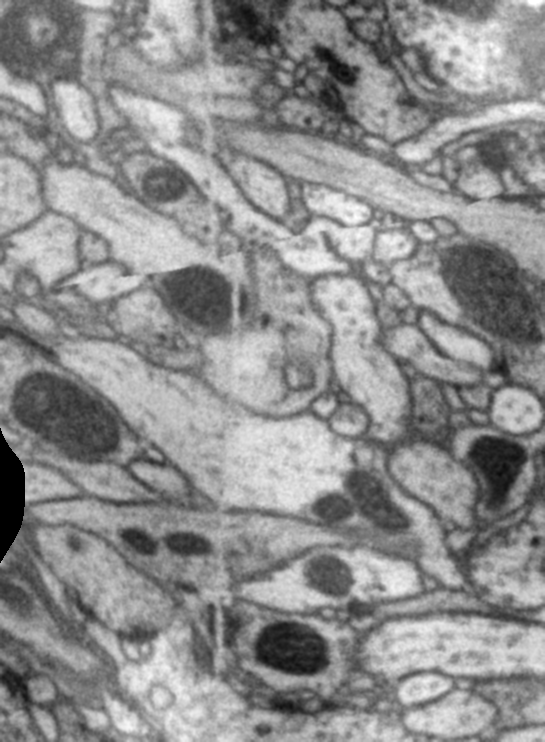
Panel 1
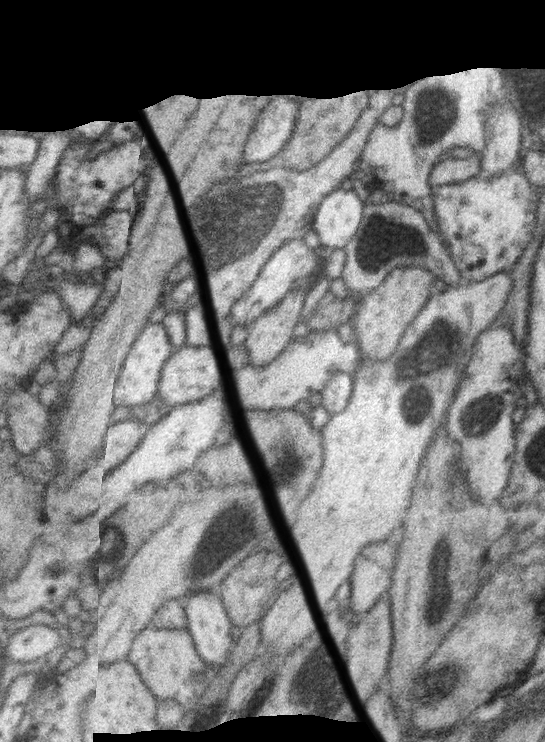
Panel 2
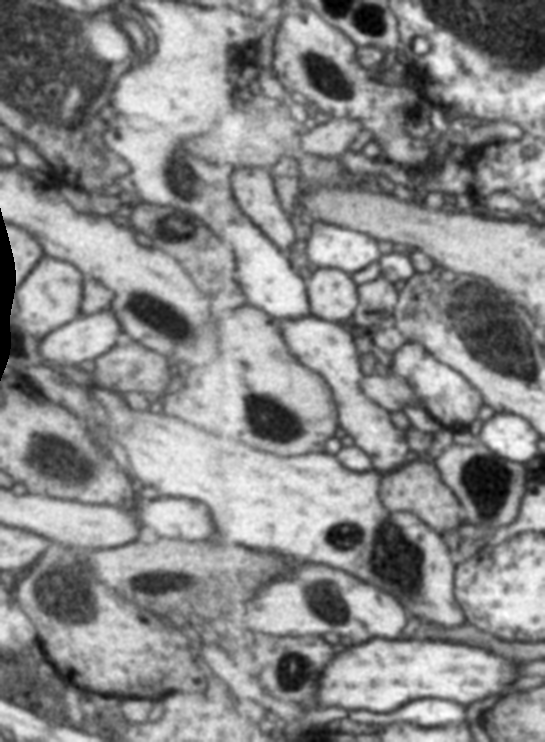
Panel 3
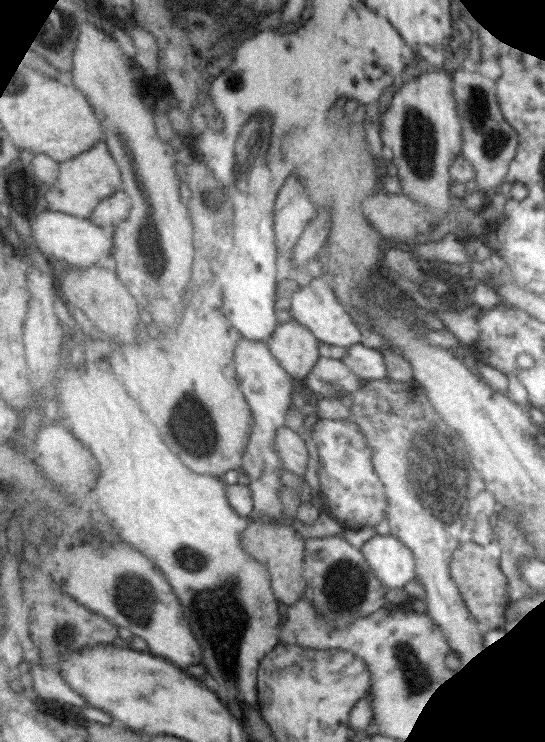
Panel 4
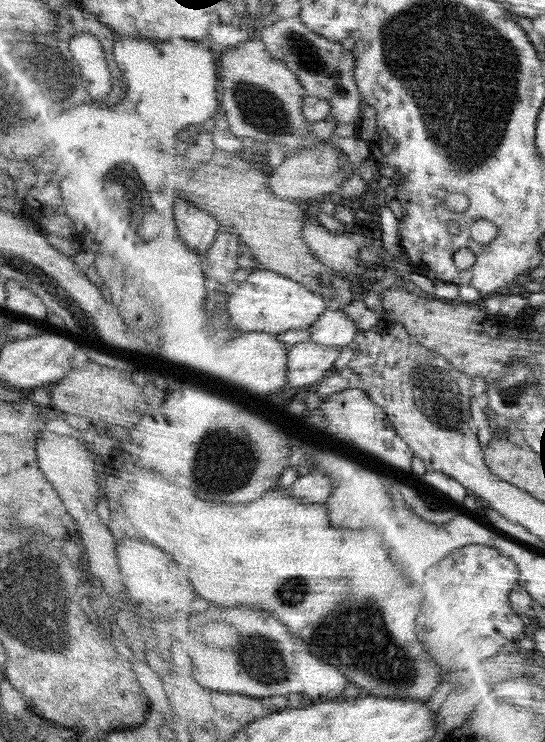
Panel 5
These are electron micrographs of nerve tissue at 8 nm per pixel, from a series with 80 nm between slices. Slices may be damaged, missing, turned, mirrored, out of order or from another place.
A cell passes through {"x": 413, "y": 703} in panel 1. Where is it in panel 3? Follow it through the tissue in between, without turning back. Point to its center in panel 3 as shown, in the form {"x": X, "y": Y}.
{"x": 427, "y": 713}

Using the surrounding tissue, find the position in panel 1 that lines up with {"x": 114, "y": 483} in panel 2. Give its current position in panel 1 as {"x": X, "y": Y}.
{"x": 226, "y": 187}

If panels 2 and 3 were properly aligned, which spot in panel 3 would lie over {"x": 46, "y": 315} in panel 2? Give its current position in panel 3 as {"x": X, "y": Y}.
{"x": 417, "y": 147}

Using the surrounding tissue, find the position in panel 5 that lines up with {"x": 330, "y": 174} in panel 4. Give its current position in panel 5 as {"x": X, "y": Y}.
{"x": 210, "y": 187}

